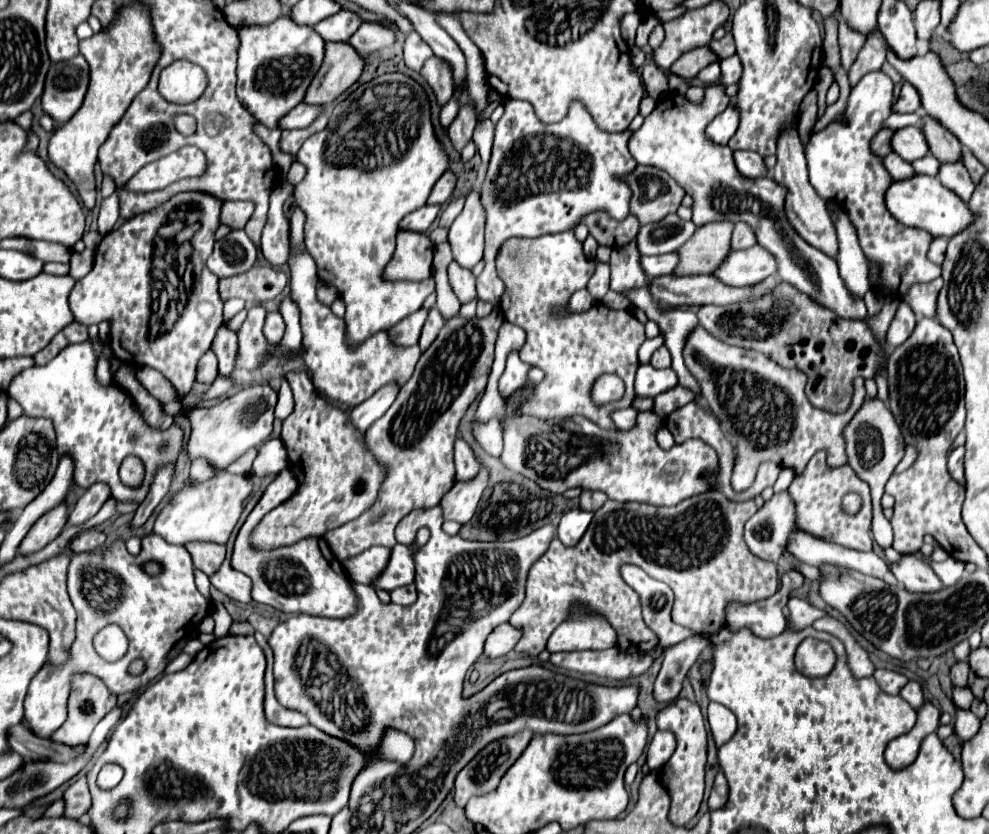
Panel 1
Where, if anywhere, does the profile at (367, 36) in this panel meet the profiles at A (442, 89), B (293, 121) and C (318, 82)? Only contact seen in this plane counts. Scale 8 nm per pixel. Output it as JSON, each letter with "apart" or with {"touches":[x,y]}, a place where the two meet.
{"A":"apart","B":"apart","C":{"touches":[354,49]}}

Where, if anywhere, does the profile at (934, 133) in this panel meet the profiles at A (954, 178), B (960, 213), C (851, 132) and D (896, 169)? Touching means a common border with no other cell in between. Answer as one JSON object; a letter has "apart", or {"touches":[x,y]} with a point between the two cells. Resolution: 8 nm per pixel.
{"A":{"touches":[950,160]},"B":"apart","C":"apart","D":"apart"}

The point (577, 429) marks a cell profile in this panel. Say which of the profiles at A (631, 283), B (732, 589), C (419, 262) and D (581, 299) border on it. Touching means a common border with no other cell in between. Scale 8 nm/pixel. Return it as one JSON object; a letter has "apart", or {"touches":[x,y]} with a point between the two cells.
{"A":"apart","B":{"touches":[660,505]},"C":"apart","D":"apart"}

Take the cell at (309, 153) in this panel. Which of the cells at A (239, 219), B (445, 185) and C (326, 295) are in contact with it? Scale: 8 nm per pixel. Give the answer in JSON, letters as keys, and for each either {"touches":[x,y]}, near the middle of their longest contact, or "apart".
{"A":"apart","B":{"touches":[433,186]},"C":{"touches":[330,286]}}

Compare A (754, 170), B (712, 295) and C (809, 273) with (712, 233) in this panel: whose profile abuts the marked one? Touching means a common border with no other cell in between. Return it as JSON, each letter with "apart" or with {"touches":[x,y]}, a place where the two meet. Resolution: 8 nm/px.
{"A":"apart","B":{"touches":[691,275]},"C":{"touches":[716,221]}}

